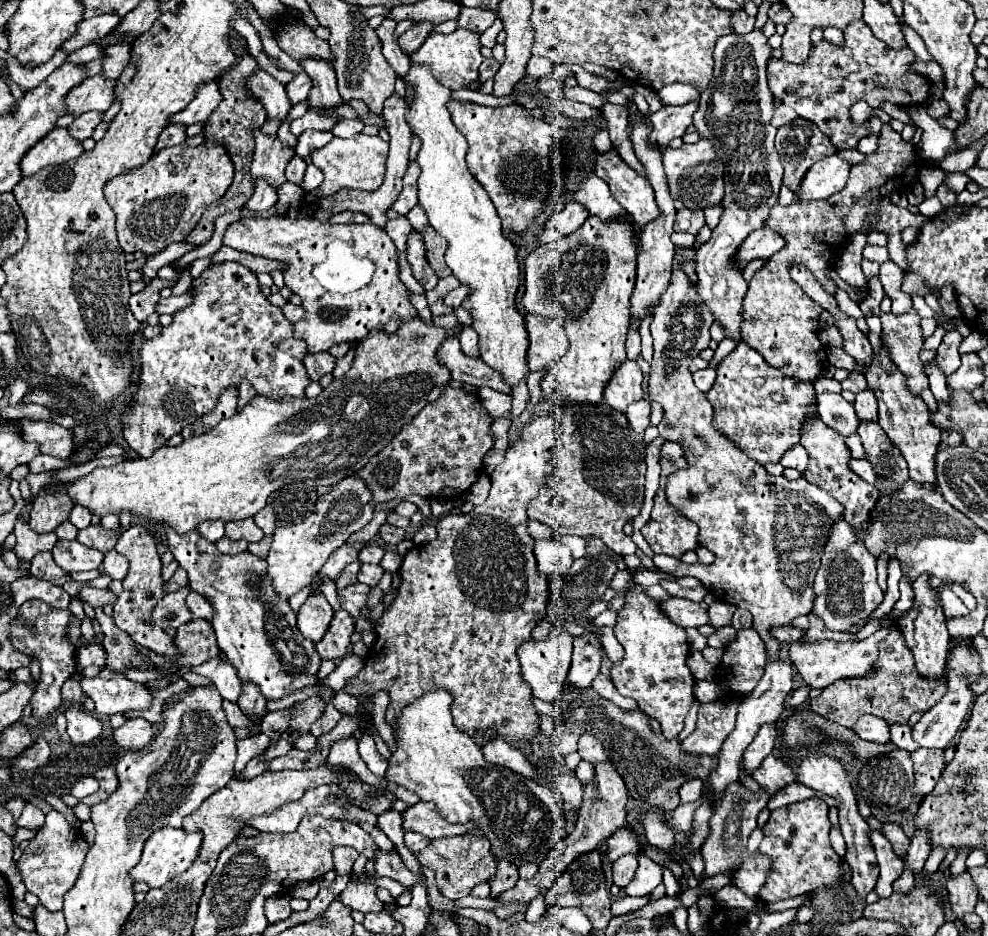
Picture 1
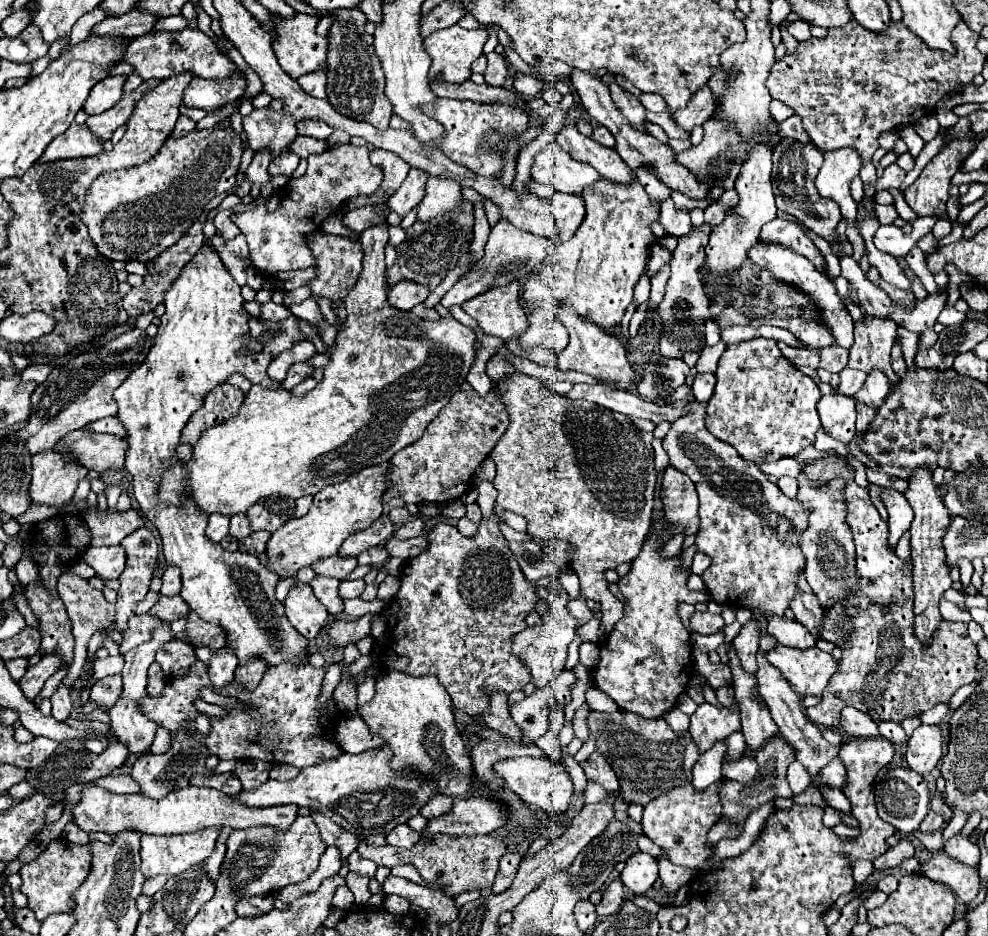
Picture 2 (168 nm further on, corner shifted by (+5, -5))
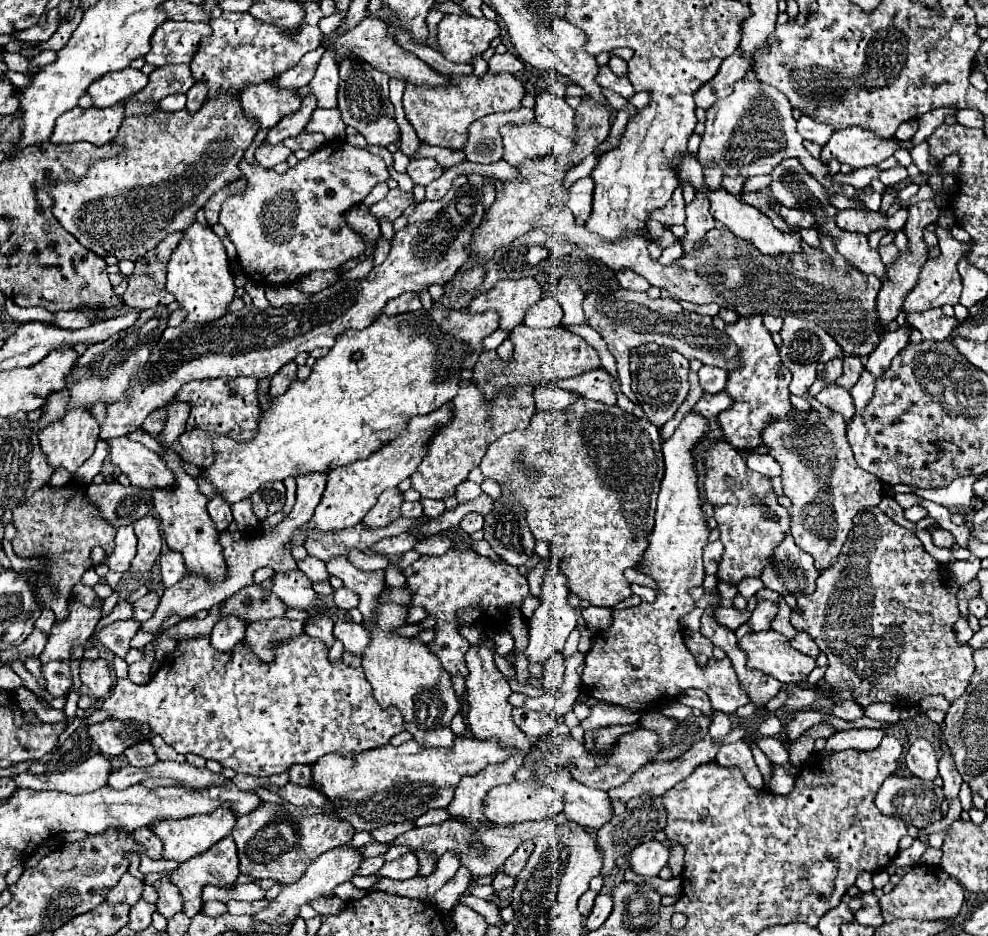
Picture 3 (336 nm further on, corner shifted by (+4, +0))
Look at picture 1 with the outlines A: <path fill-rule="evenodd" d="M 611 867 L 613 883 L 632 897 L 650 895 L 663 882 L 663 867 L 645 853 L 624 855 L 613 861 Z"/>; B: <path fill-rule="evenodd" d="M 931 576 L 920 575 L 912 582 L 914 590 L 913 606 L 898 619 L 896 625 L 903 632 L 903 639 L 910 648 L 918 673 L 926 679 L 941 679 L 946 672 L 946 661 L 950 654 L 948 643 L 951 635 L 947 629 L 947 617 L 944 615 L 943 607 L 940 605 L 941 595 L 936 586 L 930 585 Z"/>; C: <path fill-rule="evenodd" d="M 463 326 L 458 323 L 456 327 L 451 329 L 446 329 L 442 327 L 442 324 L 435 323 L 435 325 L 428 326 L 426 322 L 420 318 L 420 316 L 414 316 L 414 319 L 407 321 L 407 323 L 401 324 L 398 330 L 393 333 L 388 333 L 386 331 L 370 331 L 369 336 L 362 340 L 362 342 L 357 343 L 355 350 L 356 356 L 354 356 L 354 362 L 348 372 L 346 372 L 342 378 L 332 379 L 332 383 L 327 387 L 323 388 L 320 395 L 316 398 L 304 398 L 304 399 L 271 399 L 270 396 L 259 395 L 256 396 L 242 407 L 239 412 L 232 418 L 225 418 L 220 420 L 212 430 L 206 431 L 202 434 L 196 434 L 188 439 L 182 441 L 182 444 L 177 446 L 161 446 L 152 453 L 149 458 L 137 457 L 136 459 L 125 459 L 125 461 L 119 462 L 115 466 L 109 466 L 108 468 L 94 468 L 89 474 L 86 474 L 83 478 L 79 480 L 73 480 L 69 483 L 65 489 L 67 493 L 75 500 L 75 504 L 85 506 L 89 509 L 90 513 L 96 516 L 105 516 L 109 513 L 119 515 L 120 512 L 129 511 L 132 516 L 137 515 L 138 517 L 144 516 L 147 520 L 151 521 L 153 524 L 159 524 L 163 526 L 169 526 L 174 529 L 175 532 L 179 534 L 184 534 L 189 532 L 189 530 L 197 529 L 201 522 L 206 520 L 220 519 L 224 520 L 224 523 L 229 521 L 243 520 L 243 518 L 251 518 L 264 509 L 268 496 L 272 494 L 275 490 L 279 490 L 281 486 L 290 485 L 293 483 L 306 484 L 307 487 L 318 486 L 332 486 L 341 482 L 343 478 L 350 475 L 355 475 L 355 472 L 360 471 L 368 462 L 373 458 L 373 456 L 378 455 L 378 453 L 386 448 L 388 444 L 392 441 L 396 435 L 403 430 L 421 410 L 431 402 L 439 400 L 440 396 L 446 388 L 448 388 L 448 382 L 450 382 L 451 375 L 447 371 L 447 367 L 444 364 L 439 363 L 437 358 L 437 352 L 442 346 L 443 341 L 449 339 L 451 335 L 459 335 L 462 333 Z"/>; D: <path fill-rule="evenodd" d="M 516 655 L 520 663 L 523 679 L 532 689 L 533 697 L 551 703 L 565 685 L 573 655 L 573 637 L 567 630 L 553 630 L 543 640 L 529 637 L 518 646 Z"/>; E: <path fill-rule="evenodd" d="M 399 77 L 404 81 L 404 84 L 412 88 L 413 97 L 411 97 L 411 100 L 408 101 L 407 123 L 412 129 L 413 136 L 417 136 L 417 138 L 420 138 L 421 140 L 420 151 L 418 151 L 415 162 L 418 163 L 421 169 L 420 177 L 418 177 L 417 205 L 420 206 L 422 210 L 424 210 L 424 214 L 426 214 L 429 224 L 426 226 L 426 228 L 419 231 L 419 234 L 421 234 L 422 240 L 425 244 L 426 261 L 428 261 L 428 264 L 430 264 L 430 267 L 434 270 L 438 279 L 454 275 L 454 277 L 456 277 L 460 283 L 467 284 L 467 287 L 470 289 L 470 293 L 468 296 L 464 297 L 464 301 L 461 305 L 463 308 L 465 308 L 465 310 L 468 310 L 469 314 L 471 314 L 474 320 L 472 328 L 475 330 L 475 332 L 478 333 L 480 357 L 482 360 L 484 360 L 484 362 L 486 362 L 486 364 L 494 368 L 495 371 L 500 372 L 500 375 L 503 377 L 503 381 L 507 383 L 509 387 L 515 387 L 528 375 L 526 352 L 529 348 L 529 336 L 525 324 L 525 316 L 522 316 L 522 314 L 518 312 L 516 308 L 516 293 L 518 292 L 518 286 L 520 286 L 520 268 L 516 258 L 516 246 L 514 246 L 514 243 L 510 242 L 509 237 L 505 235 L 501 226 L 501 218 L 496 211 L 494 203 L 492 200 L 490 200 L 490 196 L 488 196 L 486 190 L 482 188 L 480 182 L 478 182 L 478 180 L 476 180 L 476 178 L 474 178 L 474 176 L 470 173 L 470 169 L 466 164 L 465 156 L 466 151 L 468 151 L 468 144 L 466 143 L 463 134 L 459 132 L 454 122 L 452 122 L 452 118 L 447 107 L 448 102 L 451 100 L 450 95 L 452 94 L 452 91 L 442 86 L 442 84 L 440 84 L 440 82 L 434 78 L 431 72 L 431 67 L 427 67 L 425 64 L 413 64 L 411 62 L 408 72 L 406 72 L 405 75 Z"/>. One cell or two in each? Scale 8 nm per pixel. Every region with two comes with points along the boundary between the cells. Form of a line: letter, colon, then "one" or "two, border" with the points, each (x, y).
A: two, border (638, 855), (638, 865), (632, 879), (625, 888)
B: one
C: one
D: one
E: two, border (429, 226), (433, 227), (446, 240), (445, 263), (453, 274)

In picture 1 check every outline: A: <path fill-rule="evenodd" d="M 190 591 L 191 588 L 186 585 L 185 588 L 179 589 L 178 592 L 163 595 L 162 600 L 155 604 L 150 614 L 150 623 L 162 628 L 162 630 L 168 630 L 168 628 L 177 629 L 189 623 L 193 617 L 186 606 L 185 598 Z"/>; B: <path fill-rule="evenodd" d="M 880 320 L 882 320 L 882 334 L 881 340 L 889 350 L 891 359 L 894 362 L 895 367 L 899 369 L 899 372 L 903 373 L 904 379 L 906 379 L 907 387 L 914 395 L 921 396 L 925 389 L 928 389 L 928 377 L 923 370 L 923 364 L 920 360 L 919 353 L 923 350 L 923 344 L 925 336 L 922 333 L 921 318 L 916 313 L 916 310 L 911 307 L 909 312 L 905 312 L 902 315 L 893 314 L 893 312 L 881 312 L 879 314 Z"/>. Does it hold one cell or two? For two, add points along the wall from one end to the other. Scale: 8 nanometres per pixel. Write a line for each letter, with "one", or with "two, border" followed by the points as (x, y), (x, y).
A: one
B: one

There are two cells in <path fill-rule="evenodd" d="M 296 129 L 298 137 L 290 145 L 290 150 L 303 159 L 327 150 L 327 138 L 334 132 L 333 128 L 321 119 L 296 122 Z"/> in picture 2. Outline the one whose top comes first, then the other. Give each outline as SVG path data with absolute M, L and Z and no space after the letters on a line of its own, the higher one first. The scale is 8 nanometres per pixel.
M308 119L296 122L298 135L314 137L318 140L327 140L334 132L332 127L329 127L325 121L321 119Z
M298 135L290 145L291 152L303 159L306 159L309 155L323 153L327 149L327 140L318 140L314 139L314 137L302 135Z

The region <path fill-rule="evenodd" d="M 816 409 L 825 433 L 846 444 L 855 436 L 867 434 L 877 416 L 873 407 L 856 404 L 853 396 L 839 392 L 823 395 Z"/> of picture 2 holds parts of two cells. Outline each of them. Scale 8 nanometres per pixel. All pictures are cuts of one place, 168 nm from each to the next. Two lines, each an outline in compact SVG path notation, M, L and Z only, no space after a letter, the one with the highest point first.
M839 392L823 395L816 409L827 435L846 444L856 436L856 401L853 396Z
M856 404L856 436L867 434L872 428L873 420L876 420L877 410L867 407L865 404Z

